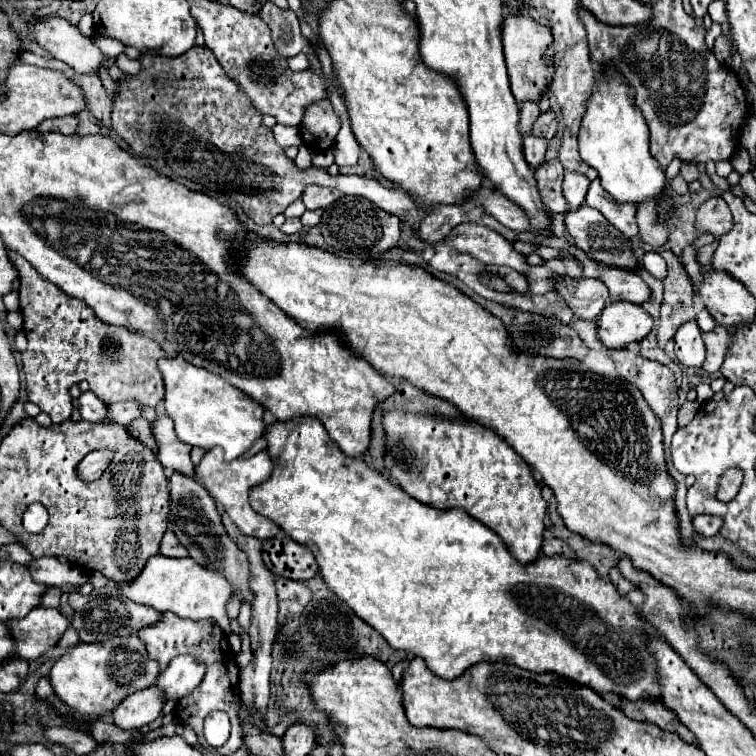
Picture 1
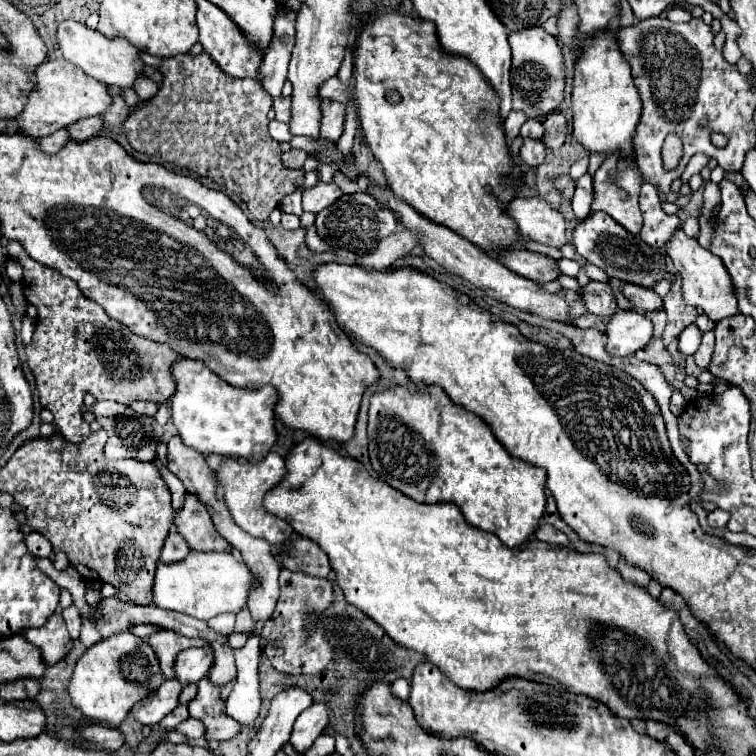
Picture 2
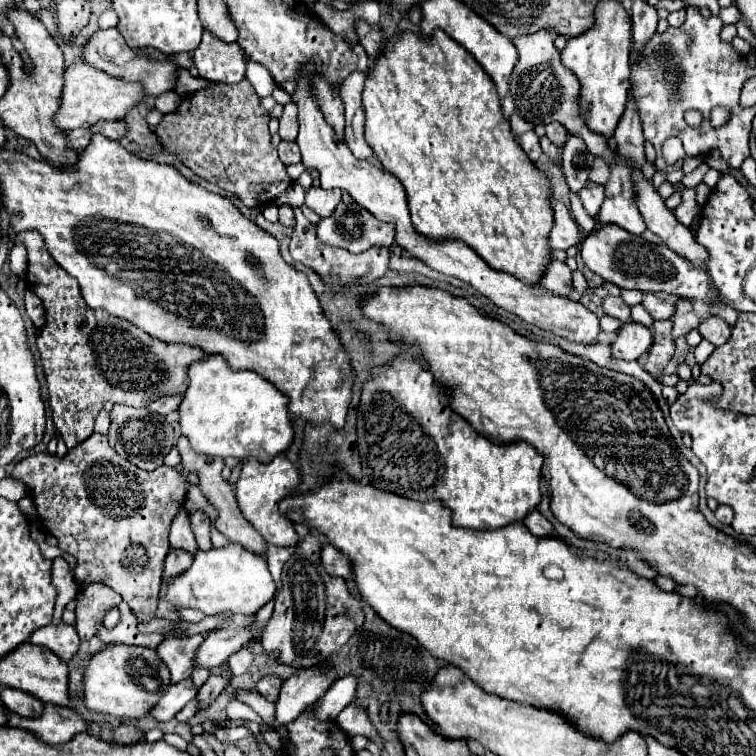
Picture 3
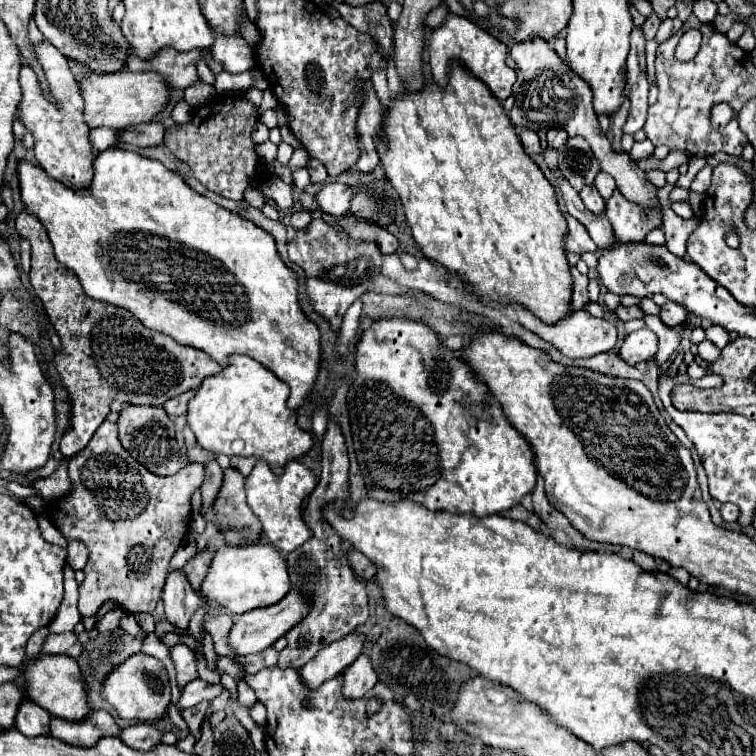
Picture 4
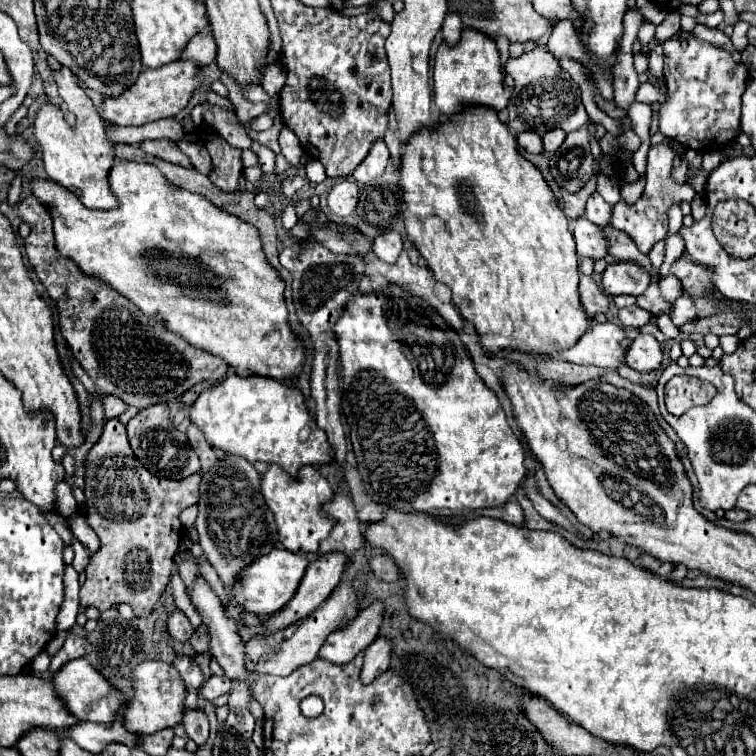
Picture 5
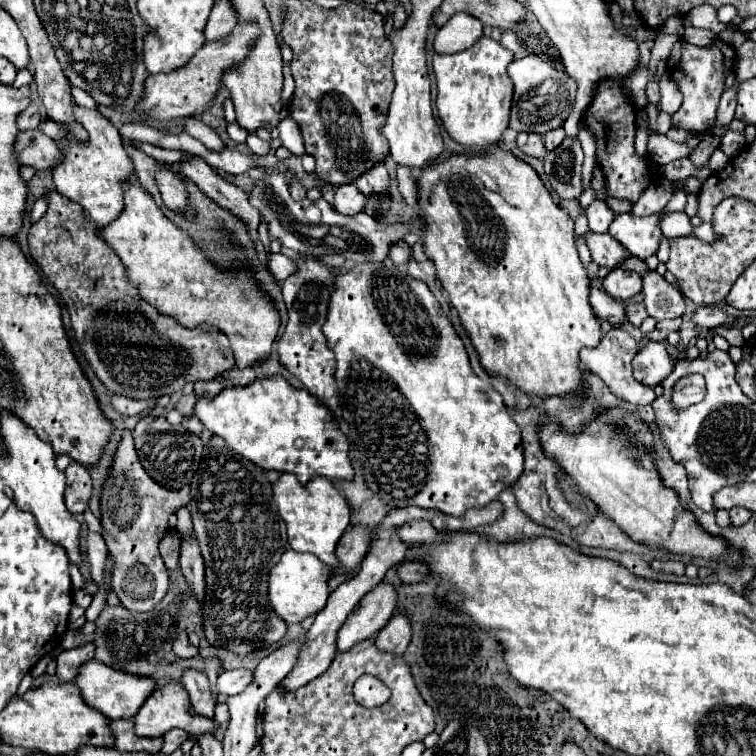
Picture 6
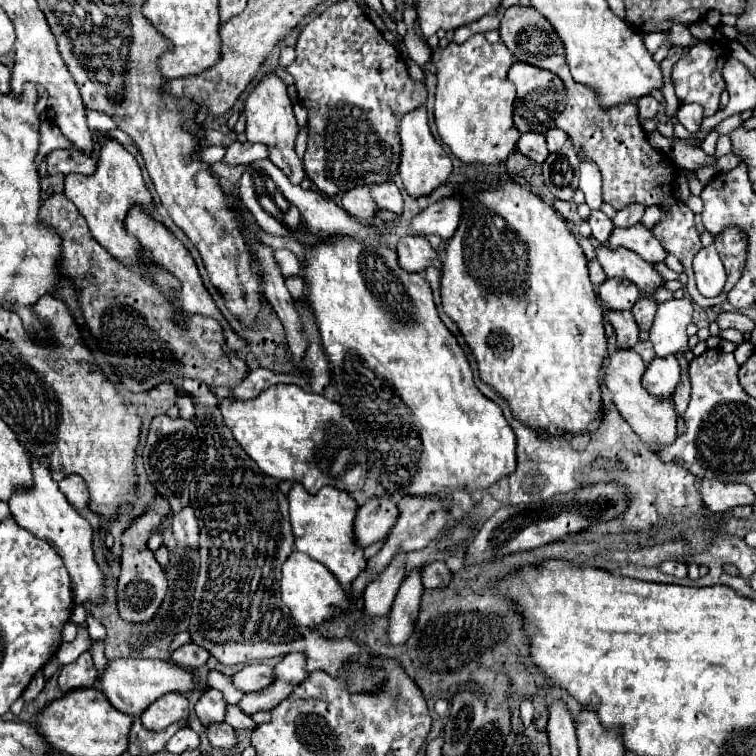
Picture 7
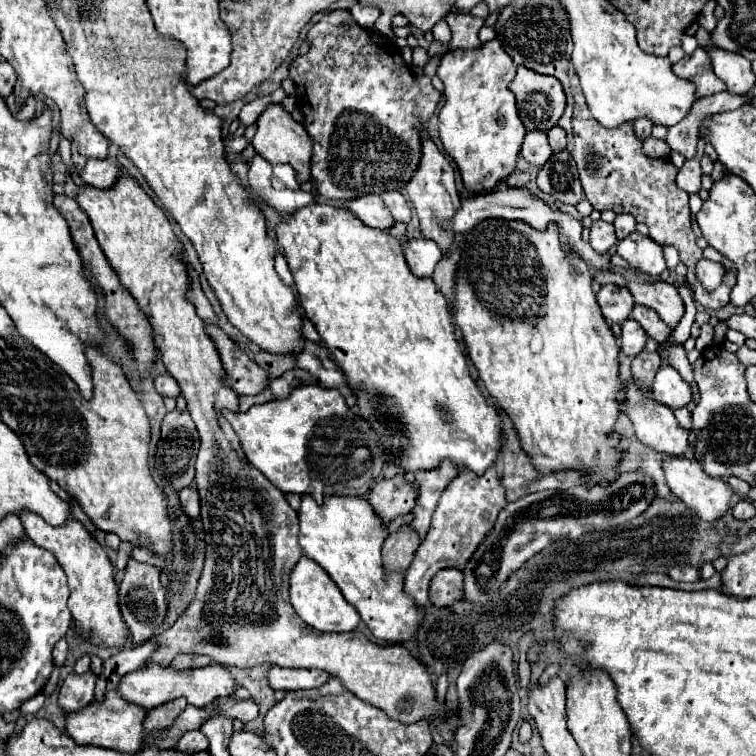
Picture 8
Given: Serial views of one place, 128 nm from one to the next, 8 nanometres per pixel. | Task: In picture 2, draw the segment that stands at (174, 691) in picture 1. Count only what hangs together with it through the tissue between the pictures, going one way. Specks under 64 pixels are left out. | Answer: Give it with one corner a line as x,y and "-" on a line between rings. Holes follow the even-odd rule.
202,646
202,648
186,648
184,652
180,652
178,660
176,660
176,678
182,684
190,684
190,682
200,682
210,666
214,662
214,652
210,646

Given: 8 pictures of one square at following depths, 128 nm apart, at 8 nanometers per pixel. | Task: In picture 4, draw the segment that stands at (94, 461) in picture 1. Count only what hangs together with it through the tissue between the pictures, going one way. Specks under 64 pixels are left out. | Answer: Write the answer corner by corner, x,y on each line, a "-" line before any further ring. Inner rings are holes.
126,406
120,412
120,420
118,420
120,442
132,456
136,458
140,456
140,462
158,476
172,476
188,464
186,460
180,460
180,446
174,434
176,434
174,424
162,406
158,408
156,406

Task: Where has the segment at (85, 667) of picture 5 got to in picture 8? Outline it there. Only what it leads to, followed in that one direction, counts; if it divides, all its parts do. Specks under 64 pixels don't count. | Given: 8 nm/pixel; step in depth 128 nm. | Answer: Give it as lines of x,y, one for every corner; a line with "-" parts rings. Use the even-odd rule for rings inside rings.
212,664
212,666
188,670
188,672
176,672
170,666
168,668
140,668
140,670
134,670
130,676
124,676
118,690
128,702
150,710
150,708
156,708
164,702
180,698
180,696
184,696
188,700
188,704
204,708
216,700
234,696
236,688
238,688
238,684
236,684
234,676
224,666

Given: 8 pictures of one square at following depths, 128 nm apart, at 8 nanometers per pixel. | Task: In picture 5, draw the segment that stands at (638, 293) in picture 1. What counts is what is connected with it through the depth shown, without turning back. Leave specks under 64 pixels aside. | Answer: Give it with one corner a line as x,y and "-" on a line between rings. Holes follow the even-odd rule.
682,294
682,296
674,302
674,310
670,312
670,318
672,318
672,322
674,322
676,326
682,326
682,324
686,324
686,322
698,320
700,316
698,316
698,310
696,310
692,298

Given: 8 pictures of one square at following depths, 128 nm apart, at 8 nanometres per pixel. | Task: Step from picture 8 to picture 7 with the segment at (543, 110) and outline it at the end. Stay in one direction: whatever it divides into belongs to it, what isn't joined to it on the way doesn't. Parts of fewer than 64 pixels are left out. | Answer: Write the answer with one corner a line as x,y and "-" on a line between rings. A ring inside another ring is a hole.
516,62
510,72
508,80
514,82
516,86
516,102
514,102
514,124
520,132
548,132
554,126
556,116
564,110
566,106
566,88
562,80
552,74
544,72
542,68
532,68
530,64
520,64

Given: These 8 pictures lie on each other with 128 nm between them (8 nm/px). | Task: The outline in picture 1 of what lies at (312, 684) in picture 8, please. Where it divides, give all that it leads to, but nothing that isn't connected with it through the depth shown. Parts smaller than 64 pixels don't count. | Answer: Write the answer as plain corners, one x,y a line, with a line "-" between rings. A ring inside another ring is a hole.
150,686
146,690
134,692
132,696
128,696
128,700
122,700
116,712
112,712
112,718
116,726
124,730
142,728
146,724
152,724
160,716
164,704
164,690
158,686

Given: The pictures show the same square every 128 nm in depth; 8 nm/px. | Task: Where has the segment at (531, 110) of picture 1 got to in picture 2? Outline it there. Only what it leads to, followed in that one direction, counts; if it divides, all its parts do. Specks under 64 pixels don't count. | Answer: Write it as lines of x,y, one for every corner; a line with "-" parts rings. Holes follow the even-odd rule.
526,120
522,130
520,130
522,138
536,138
542,140
544,138
544,126
538,120

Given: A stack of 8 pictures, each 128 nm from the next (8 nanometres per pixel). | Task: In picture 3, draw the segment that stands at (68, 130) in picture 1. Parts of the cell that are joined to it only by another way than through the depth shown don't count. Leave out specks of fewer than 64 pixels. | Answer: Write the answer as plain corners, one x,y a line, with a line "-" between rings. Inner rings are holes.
118,120
118,122
100,122
96,126
90,128
94,134
104,134
106,138
112,140
120,140
126,134
126,122

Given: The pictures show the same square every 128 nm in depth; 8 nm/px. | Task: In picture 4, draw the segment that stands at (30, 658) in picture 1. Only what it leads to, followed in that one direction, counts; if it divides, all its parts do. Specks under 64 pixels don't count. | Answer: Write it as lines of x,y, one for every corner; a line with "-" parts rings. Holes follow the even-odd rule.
62,632
62,634
50,634
48,640
42,646
44,654
66,654
72,658
78,658
82,654
80,640
74,632

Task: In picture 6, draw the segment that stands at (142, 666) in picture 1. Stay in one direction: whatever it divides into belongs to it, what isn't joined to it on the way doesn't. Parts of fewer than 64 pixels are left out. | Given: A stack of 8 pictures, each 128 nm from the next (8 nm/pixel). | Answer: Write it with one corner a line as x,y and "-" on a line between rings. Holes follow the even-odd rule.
174,682
154,690
150,694
150,698
144,702
144,706
140,708
140,712
134,716
134,722
136,722
136,732
140,732
140,736
164,736
172,728
182,728
190,736
216,734
216,730
218,730
218,722
214,718
200,716
192,710
192,704
188,700
188,692
184,690
182,684
174,684

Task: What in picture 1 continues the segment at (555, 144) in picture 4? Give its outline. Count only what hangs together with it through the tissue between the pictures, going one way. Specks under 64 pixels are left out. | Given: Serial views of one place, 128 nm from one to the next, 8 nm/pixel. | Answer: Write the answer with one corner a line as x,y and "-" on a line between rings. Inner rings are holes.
546,110
538,116
532,134
542,136
546,140
552,140
556,136
556,112
554,110

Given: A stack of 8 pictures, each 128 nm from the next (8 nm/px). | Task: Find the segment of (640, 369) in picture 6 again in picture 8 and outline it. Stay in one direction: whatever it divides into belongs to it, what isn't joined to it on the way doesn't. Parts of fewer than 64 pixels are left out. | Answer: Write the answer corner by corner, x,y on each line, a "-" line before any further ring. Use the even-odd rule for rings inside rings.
672,366
660,368
660,372
656,374
656,380
654,380
652,394
658,404
664,404
672,410
684,408
692,400
690,386
680,378
680,374

